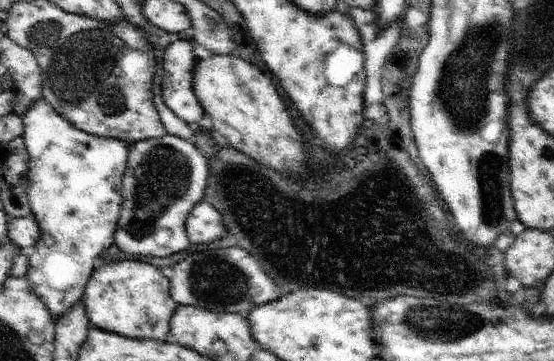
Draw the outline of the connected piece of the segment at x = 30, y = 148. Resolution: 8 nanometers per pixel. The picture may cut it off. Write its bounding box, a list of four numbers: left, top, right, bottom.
[21,97,131,318]

